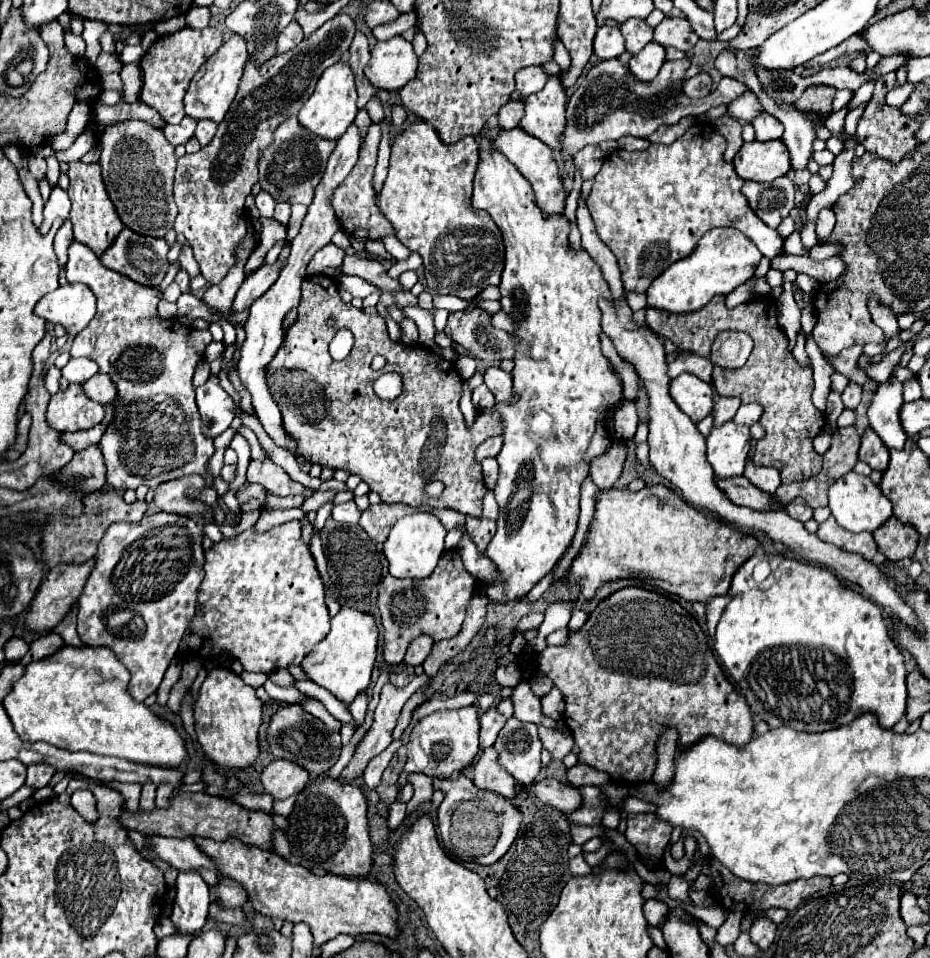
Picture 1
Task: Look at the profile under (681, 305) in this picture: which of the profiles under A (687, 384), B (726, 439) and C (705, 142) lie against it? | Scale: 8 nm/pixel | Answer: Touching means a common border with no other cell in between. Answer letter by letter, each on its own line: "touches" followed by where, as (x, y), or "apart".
A: apart
B: apart
C: touches (698, 244)

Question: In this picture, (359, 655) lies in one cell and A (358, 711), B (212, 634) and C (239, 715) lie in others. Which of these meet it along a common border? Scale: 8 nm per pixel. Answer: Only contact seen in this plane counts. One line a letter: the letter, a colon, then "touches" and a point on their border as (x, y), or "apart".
A: touches (355, 697)
B: touches (318, 642)
C: apart

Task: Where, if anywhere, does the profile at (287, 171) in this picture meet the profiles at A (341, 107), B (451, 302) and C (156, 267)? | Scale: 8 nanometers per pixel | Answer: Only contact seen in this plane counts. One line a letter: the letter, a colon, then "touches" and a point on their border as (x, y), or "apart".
A: touches (312, 132)
B: apart
C: apart

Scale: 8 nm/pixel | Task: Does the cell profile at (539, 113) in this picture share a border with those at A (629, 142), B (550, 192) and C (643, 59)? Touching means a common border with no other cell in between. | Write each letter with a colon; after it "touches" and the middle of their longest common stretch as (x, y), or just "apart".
A: apart
B: touches (535, 137)
C: apart

